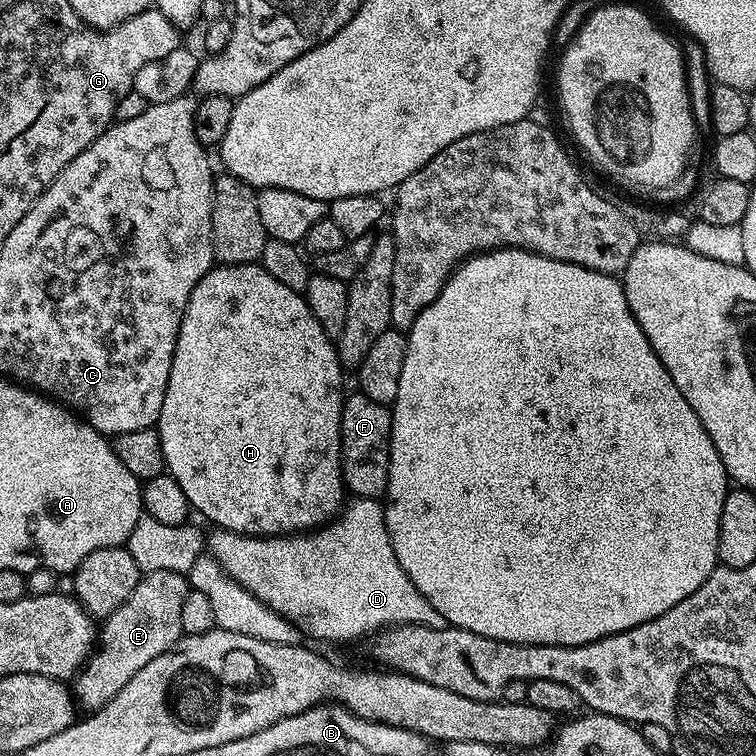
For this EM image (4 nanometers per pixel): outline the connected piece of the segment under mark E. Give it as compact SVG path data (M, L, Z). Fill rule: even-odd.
M158 570L141 575L134 594L114 614L103 617L98 628L98 647L74 677L74 699L81 709L95 710L110 702L146 662L154 662L158 654L166 654L178 643L182 635L182 601L188 591L189 577L185 573Z

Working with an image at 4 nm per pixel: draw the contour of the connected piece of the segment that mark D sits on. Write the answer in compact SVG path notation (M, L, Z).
M353 499L351 502L345 503L338 519L331 526L321 526L315 530L305 531L303 534L292 534L292 544L268 544L268 548L272 548L272 560L280 560L280 564L284 564L284 560L292 560L292 564L296 564L296 560L304 560L304 584L268 584L268 600L272 600L273 611L291 621L293 627L303 633L305 637L313 636L316 640L356 640L359 636L369 635L368 637L371 637L385 628L398 624L421 624L427 628L449 627L446 618L442 618L442 614L438 614L438 610L434 610L434 606L430 606L430 602L426 602L426 598L422 598L422 594L418 594L418 586L414 586L414 582L410 582L410 578L406 578L402 566L398 566L398 554L394 554L394 546L390 542L390 534L386 530L384 505L379 499Z

